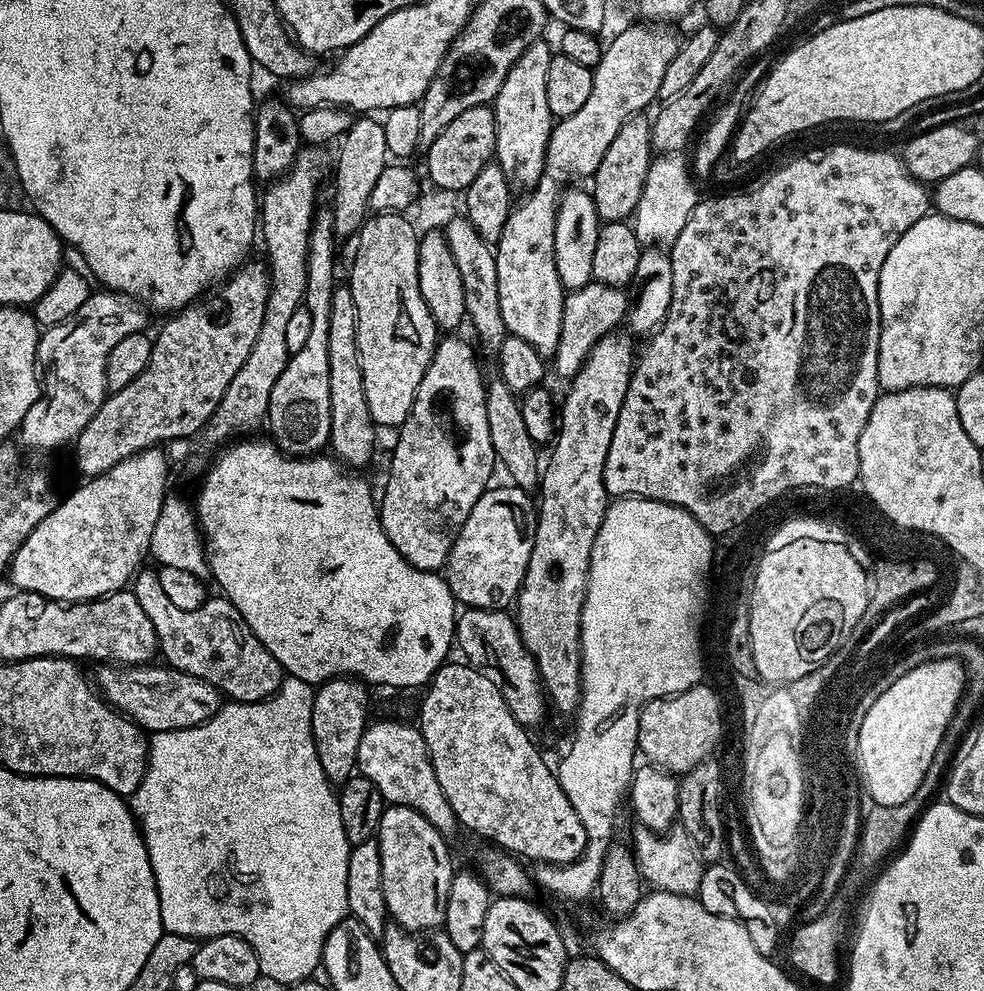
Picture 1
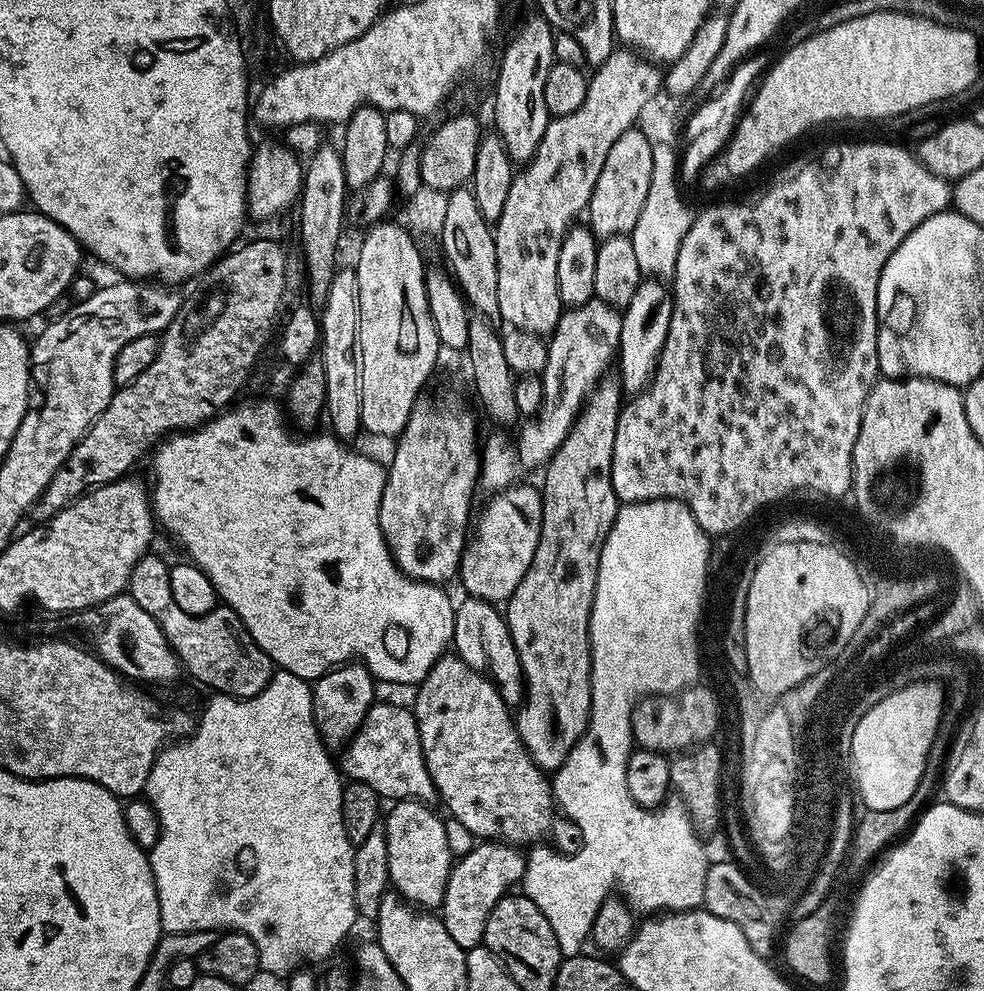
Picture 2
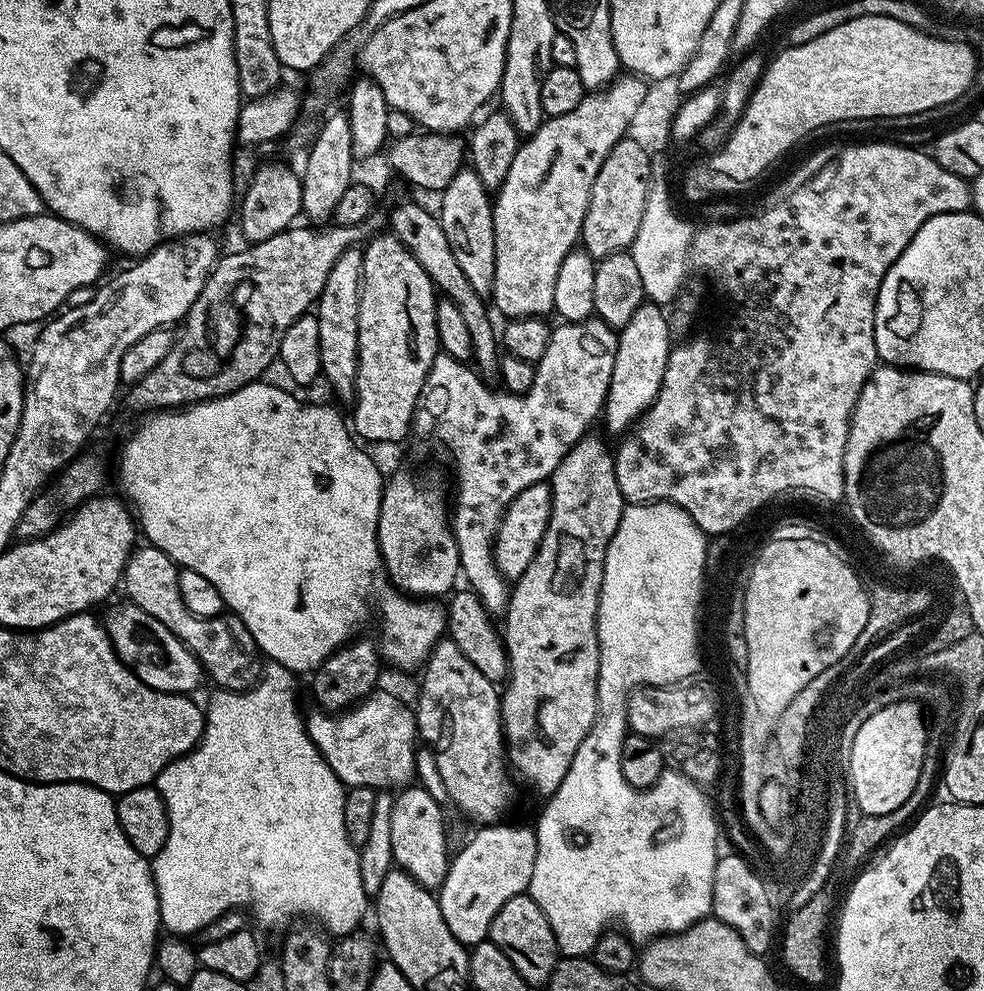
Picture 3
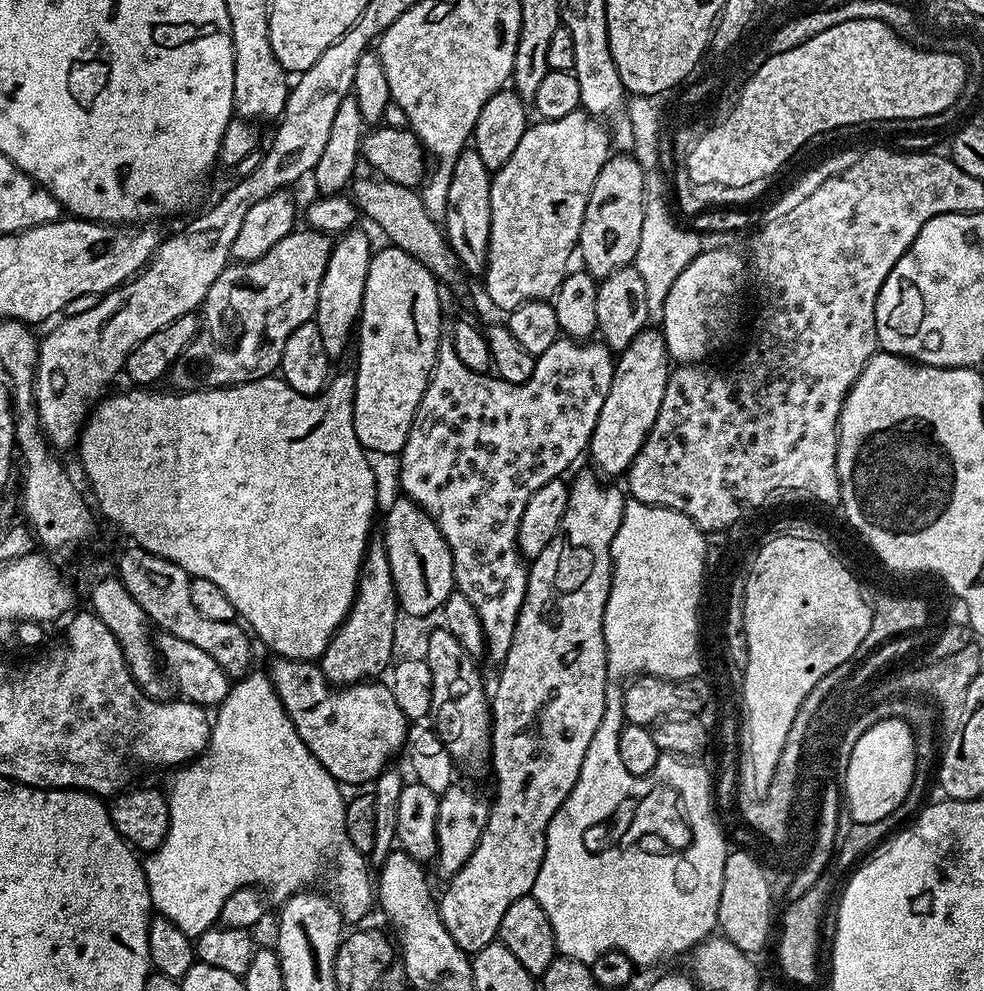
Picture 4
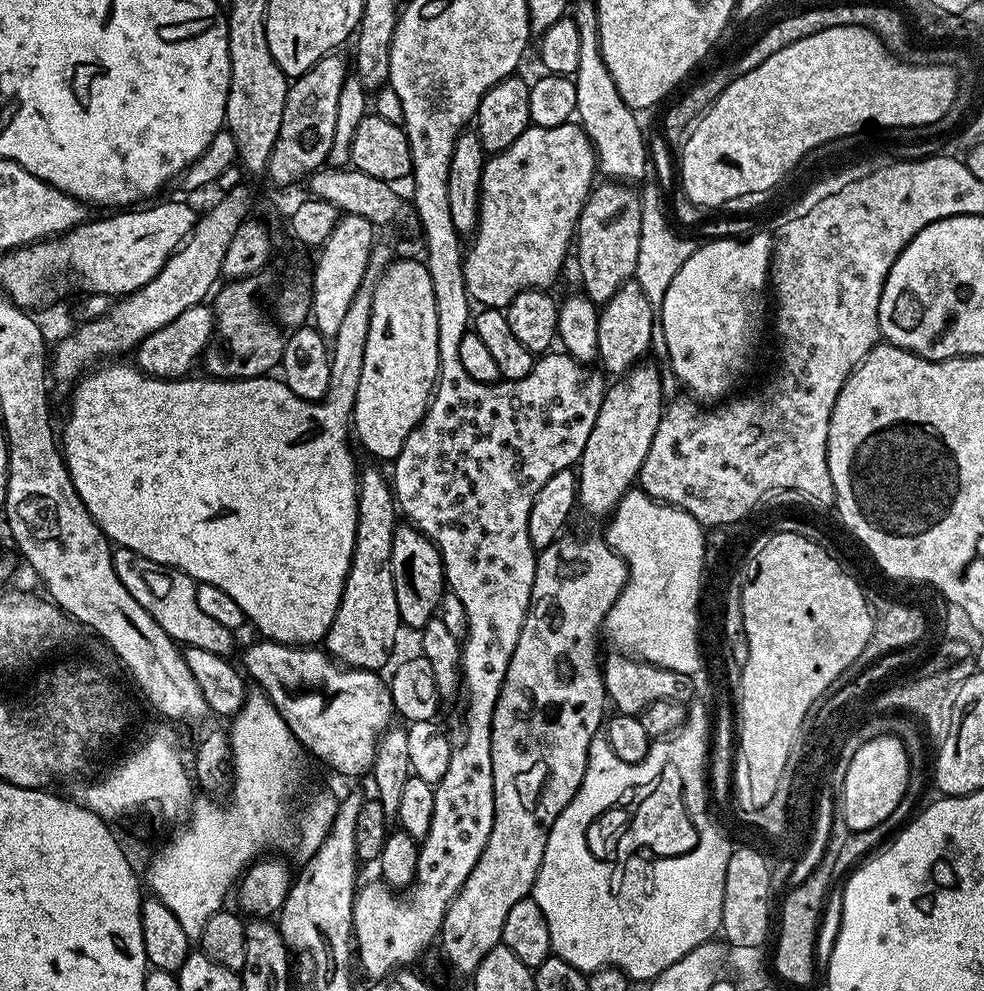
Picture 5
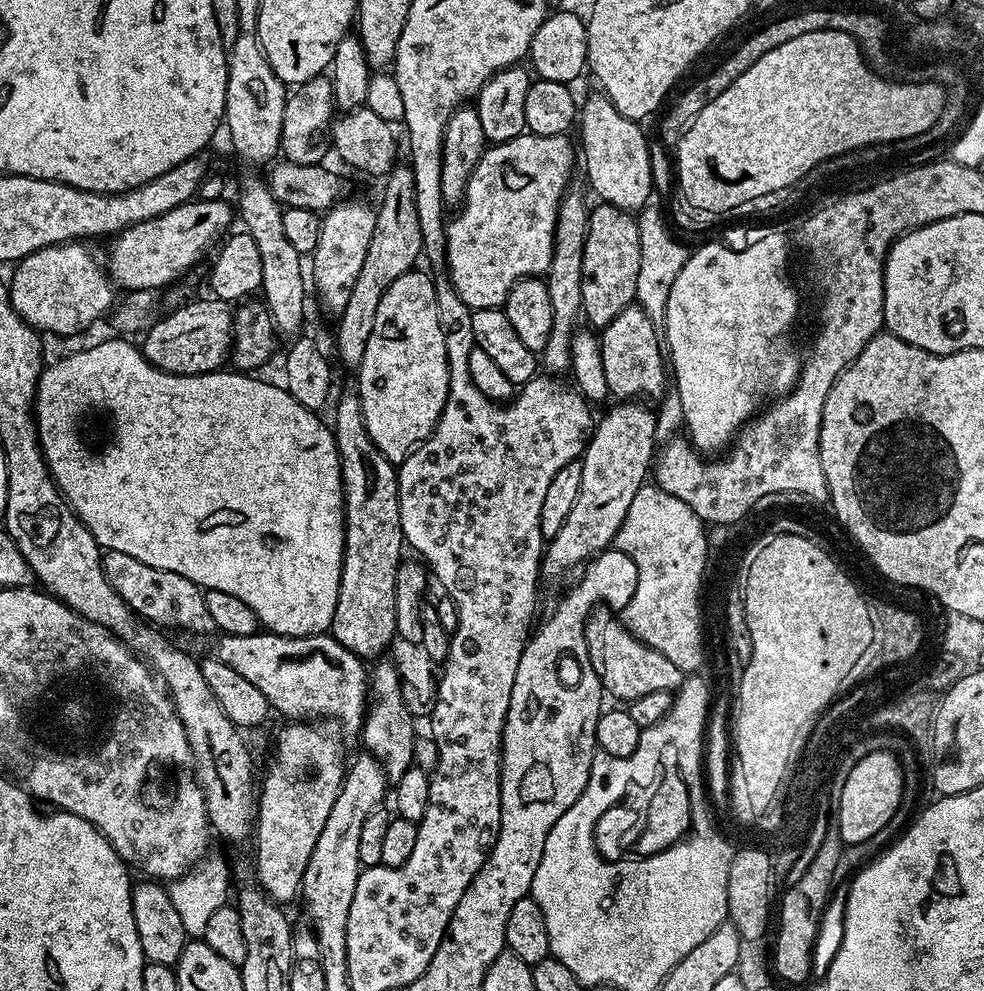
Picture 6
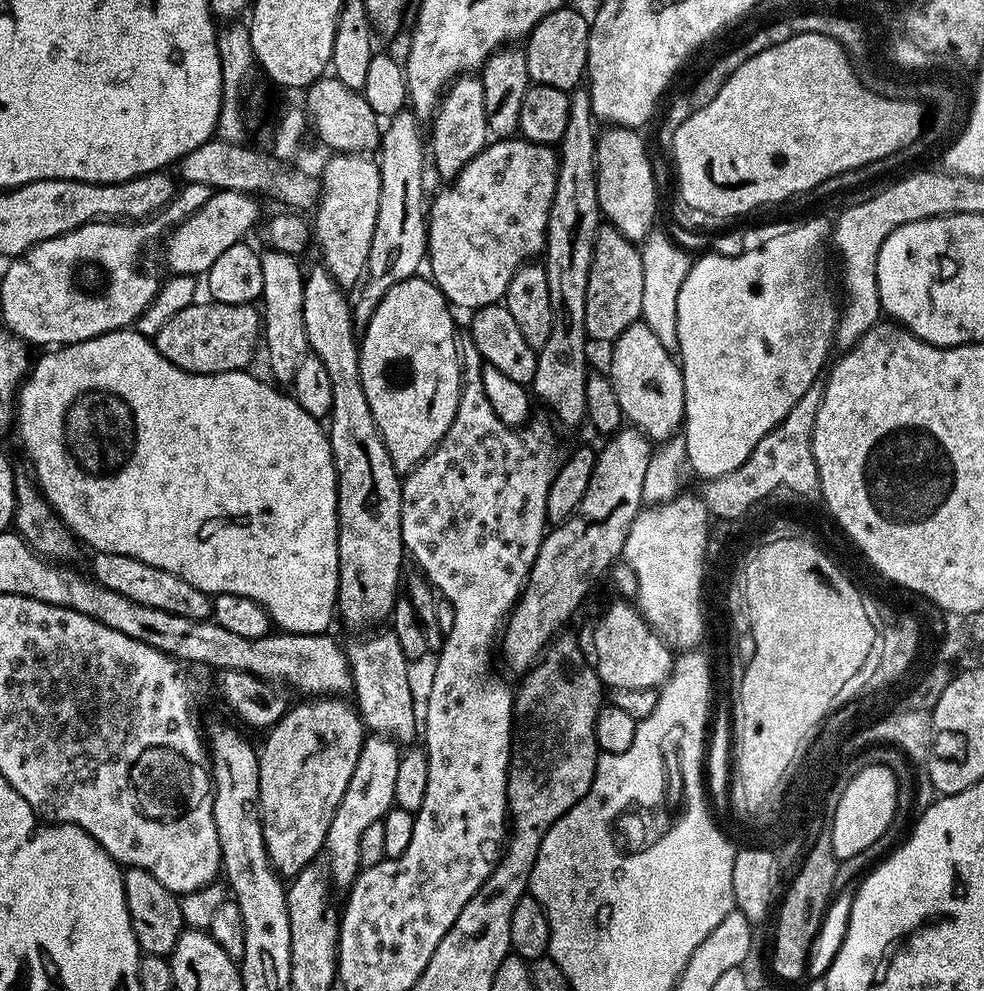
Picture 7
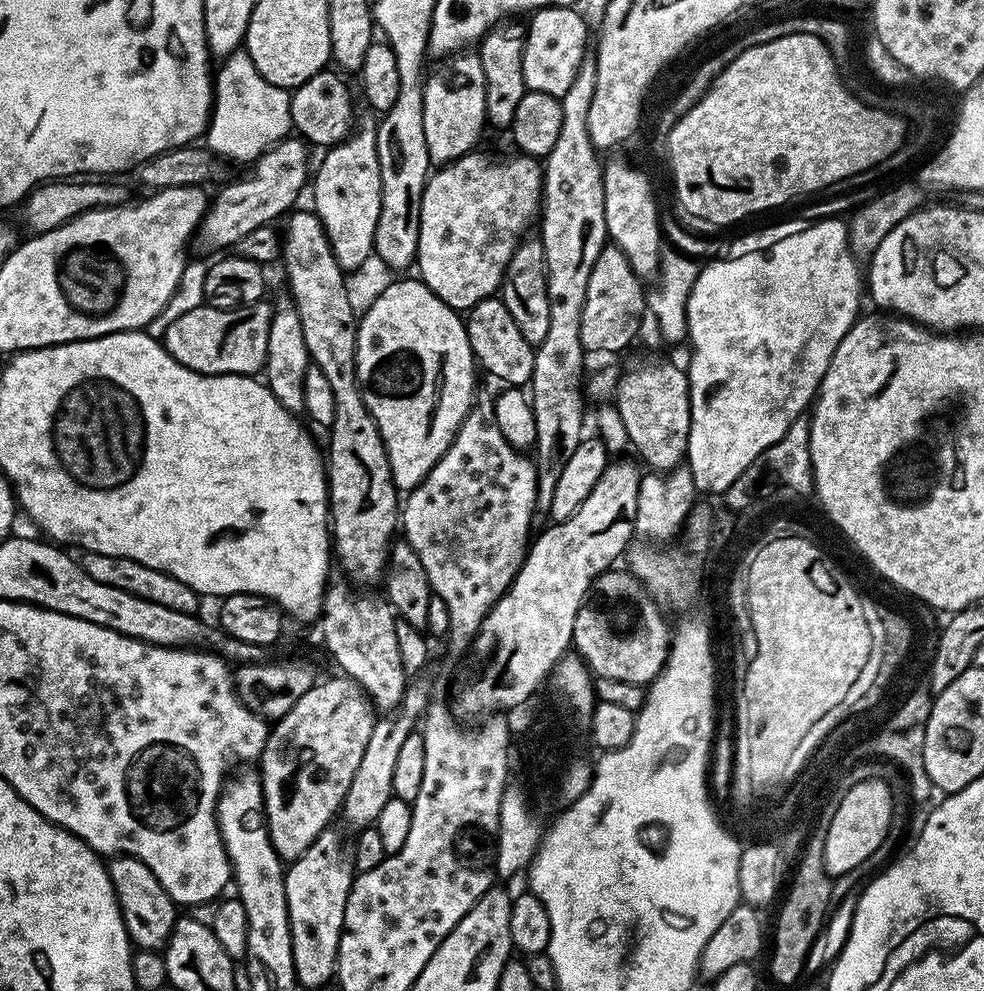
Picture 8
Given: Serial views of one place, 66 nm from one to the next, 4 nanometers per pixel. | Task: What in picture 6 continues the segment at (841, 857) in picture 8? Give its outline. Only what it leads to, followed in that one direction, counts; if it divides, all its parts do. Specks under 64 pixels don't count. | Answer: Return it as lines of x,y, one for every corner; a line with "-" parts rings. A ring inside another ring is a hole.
893,752
870,753
862,758
846,778
842,787
841,808
838,810
840,840
846,846
861,846
874,834
885,831
888,823
902,808
904,798
904,769

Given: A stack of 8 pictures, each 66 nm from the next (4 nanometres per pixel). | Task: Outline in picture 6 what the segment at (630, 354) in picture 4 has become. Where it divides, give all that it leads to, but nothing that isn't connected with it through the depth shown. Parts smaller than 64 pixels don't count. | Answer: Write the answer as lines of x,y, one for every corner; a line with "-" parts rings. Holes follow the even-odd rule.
616,402
601,420
599,417
592,435
588,437
588,444
584,447
580,460
582,490
578,490
578,499
575,500
570,514
566,514
562,530
558,530
558,534
547,541
542,557
542,572
545,577
560,576
571,568
579,569
601,552
613,547
618,530
630,510
630,502
634,502
634,494
638,494
640,487
649,479
650,469
654,464
654,453
658,448
655,434
657,413
644,404
647,403

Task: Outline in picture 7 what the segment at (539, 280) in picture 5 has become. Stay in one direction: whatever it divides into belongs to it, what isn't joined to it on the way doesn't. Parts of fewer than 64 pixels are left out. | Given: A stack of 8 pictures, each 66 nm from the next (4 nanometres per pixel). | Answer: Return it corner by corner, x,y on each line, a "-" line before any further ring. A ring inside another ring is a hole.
500,138
482,149
433,200
431,197
427,209
426,264
432,267
432,283
440,289
449,305
475,310
501,303
512,275
545,251
557,167
557,153
549,145
535,144
523,138

